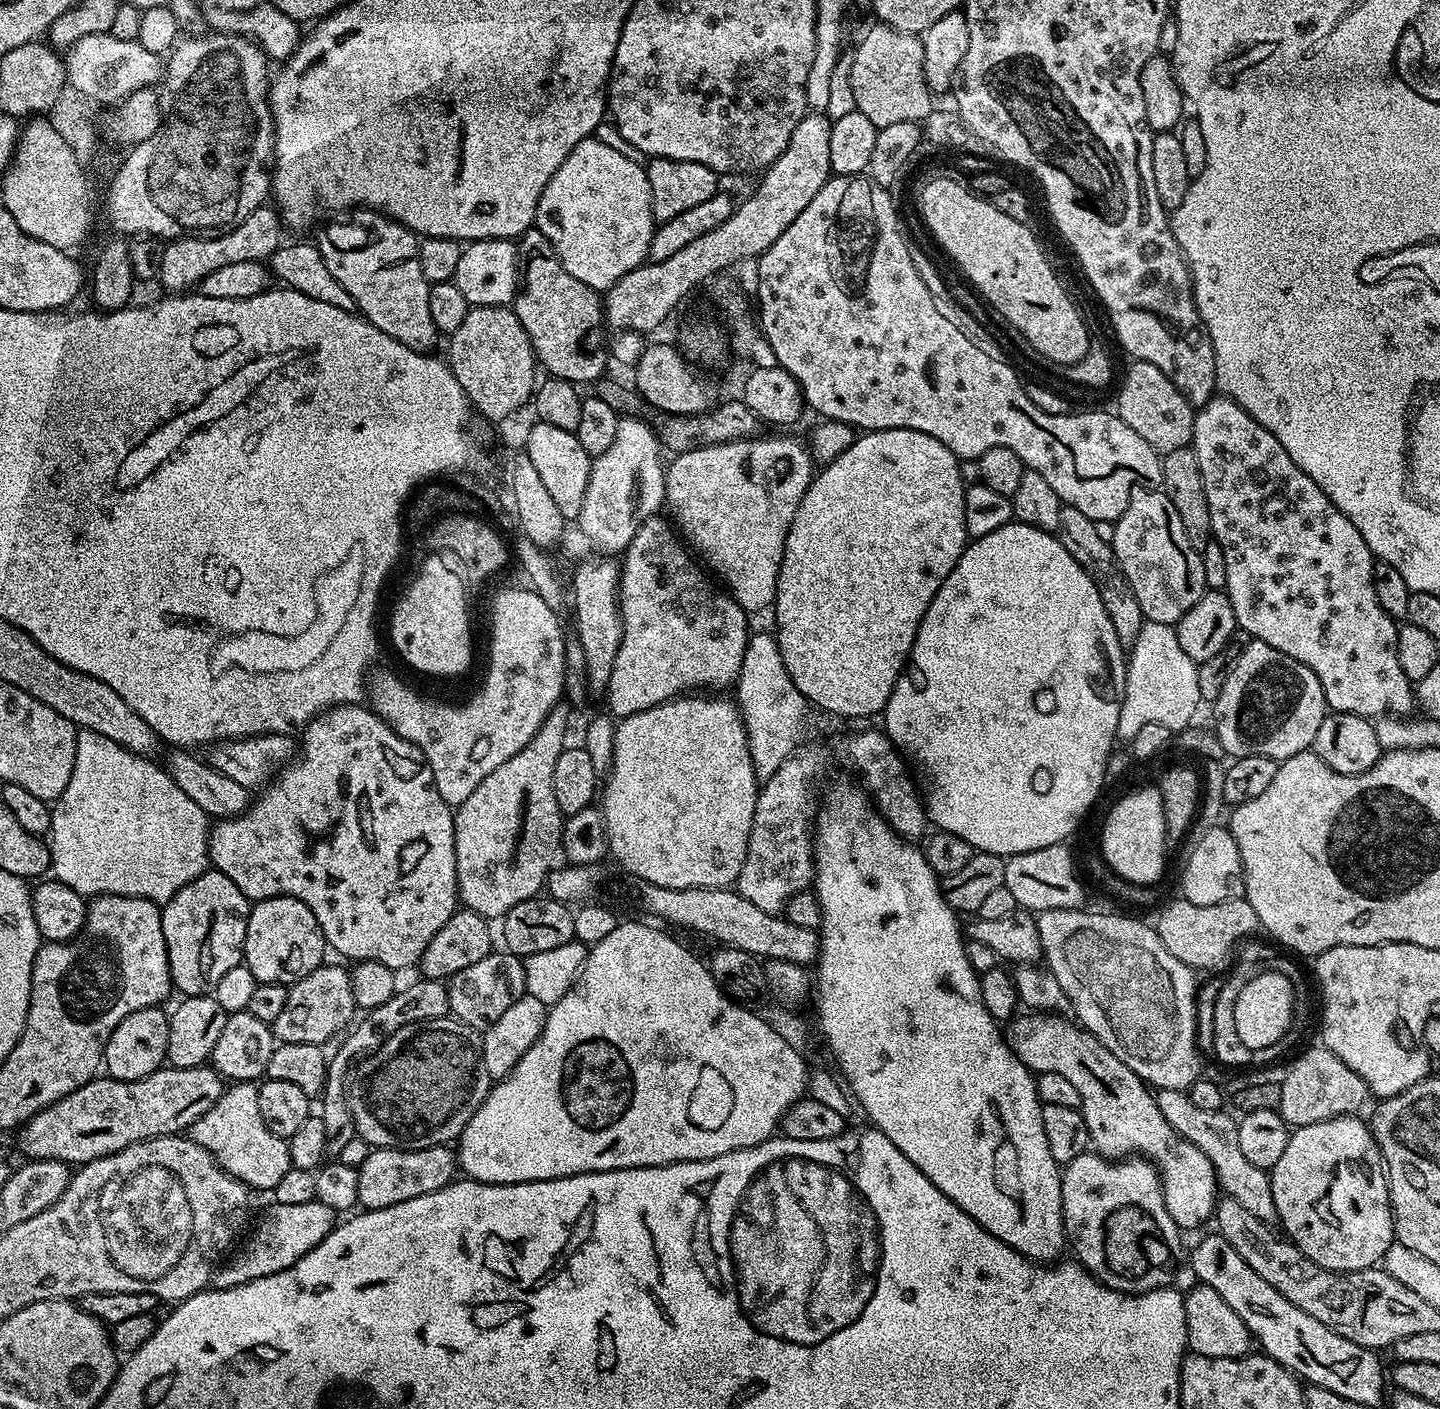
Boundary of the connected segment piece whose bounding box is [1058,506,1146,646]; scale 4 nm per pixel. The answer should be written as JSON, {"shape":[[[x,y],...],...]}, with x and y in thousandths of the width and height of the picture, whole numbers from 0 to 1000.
{"shape":[[[739,359],[736,361],[736,373],[735,380],[738,388],[743,390],[743,393],[757,407],[757,410],[761,412],[763,422],[765,422],[765,427],[768,430],[768,436],[771,436],[771,441],[774,441],[774,447],[776,450],[778,456],[785,458],[790,453],[793,444],[796,442],[793,433],[790,430],[790,424],[785,419],[783,410],[775,398],[775,394],[772,390],[770,381],[763,378],[762,370],[754,368],[751,362]]]}

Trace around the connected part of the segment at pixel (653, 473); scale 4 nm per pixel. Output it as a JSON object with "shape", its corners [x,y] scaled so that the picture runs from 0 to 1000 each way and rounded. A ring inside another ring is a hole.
{"shape":[[[440,294],[434,295],[429,300],[429,306],[426,307],[426,314],[417,324],[411,327],[410,334],[410,342],[407,342],[407,354],[404,356],[404,362],[401,374],[406,380],[406,383],[414,393],[426,395],[427,393],[433,392],[440,379],[444,375],[447,369],[451,366],[456,366],[461,358],[461,333],[463,331],[462,324],[458,324],[460,316],[456,309],[453,302],[447,298],[444,298]]]}

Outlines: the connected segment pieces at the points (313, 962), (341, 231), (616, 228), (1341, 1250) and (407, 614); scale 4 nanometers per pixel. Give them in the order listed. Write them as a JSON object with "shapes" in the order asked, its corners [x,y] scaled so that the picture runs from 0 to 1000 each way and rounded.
{"shapes":[[[[191,636],[178,639],[173,644],[169,683],[172,684],[174,691],[176,691],[178,698],[204,699],[226,683],[225,676],[226,671],[221,652],[215,649],[213,640]]],[[[260,150],[252,151],[253,159],[245,162],[228,162],[221,170],[226,192],[240,203],[249,224],[276,243],[300,248],[304,241],[301,226],[299,226],[299,202],[290,186],[290,165]]],[[[414,99],[401,101],[393,115],[388,118],[385,126],[382,126],[378,133],[378,140],[374,143],[372,161],[377,170],[378,167],[383,172],[382,176],[386,184],[394,193],[401,197],[401,200],[407,200],[407,203],[415,206],[422,206],[451,184],[450,175],[453,174],[454,157],[448,117],[438,114],[435,107],[430,108],[426,103]]],[[[941,791],[930,792],[926,795],[913,796],[899,801],[893,811],[893,816],[890,816],[890,822],[888,822],[888,825],[882,830],[883,852],[886,857],[888,868],[892,868],[892,873],[891,872],[891,874],[893,875],[894,879],[902,886],[905,891],[910,893],[922,903],[942,903],[947,900],[958,898],[960,895],[963,887],[967,883],[969,877],[969,871],[967,867],[967,854],[964,850],[964,833],[961,828],[961,820],[956,813],[956,809],[953,807],[952,800],[948,796],[947,798],[946,796],[942,794],[944,793]]],[[[298,394],[298,397],[292,403],[286,415],[278,423],[272,434],[272,457],[275,463],[286,474],[297,480],[317,480],[325,474],[328,468],[328,440],[325,438],[324,415],[311,402],[310,397]]]]}

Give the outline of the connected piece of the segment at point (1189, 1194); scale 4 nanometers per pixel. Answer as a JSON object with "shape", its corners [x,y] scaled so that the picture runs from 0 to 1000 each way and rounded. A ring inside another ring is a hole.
{"shape":[[[710,720],[706,720],[699,727],[699,737],[702,741],[706,750],[713,756],[717,762],[731,761],[738,762],[749,774],[750,786],[754,793],[757,812],[765,819],[794,819],[801,824],[806,833],[806,842],[808,844],[810,857],[813,863],[820,873],[831,872],[836,865],[841,864],[844,859],[846,854],[846,840],[843,828],[840,828],[840,822],[832,816],[825,809],[822,809],[807,791],[803,784],[803,779],[799,774],[798,770],[779,754],[779,751],[774,749],[762,735],[758,735],[755,730],[738,720],[733,720]]]}

